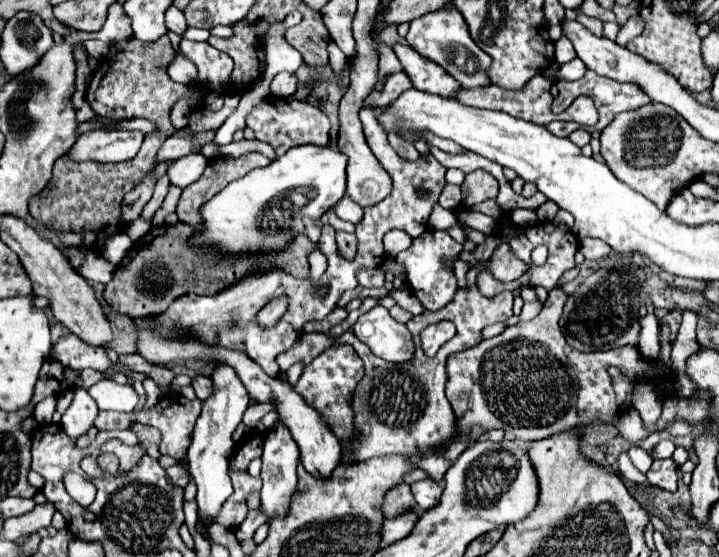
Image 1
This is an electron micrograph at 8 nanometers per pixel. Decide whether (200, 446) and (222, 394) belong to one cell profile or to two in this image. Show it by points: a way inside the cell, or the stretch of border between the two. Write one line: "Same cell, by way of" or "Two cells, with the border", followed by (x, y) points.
Same cell, by way of (206, 417)

